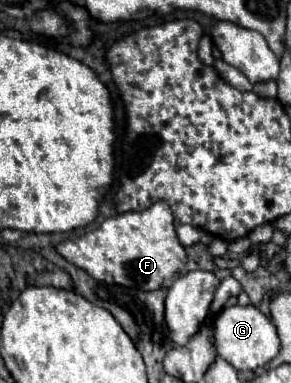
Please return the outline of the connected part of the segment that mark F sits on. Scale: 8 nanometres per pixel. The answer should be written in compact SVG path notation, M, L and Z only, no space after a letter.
M156 201L144 211L126 211L122 215L110 217L98 229L84 233L78 239L66 239L58 243L56 251L66 261L84 269L96 281L144 291L158 289L164 279L174 277L186 265L186 251L176 237L172 211L164 201Z

